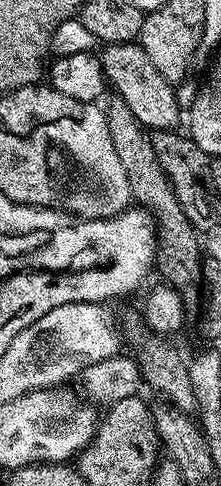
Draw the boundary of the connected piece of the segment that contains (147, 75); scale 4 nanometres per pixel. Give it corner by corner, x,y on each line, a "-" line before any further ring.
109,43
102,48
101,58
103,61
103,74
106,82
111,83
114,94
120,95
129,105
133,117
145,129
152,132
165,131
176,126
175,122
179,119
180,104
177,102
176,88
161,73
157,73
157,68
153,66
153,61
149,61
149,53
134,43

